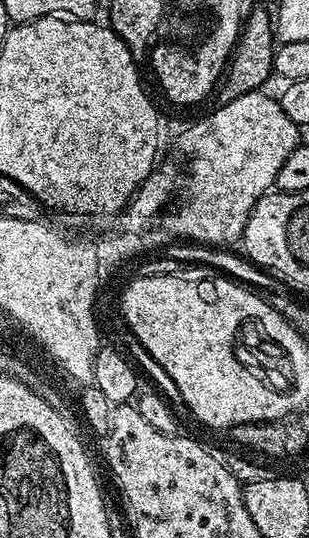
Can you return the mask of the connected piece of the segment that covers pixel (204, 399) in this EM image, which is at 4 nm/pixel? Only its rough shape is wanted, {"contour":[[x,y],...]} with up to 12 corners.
{"contour":[[230,277],[135,278],[121,318],[211,430],[288,417],[231,358]]}

